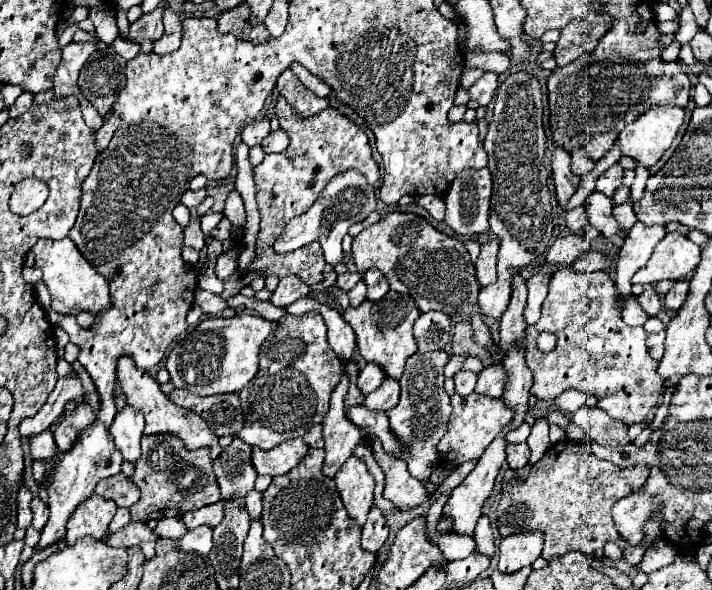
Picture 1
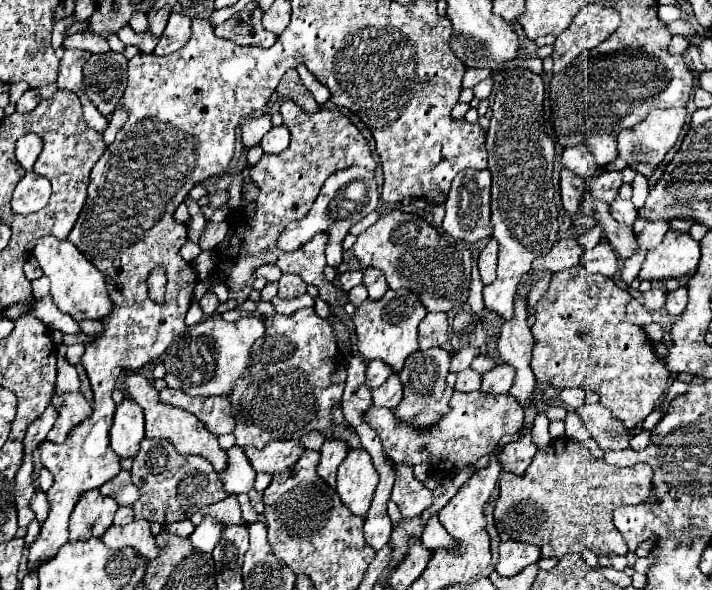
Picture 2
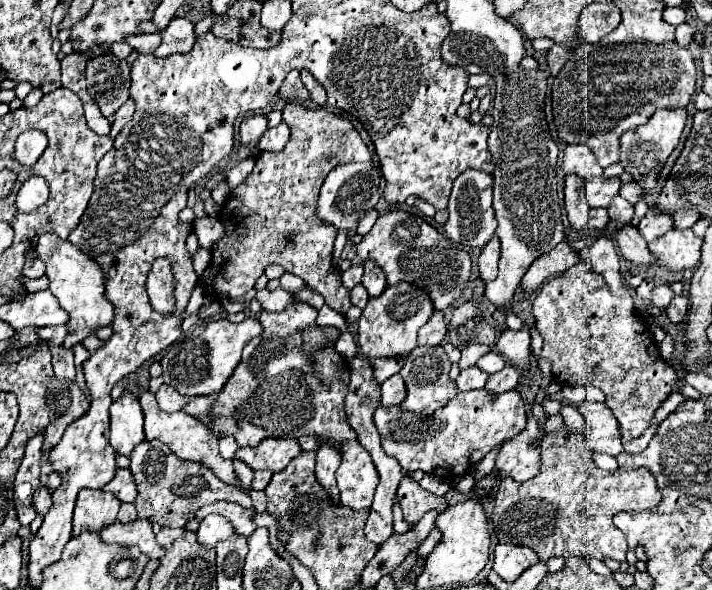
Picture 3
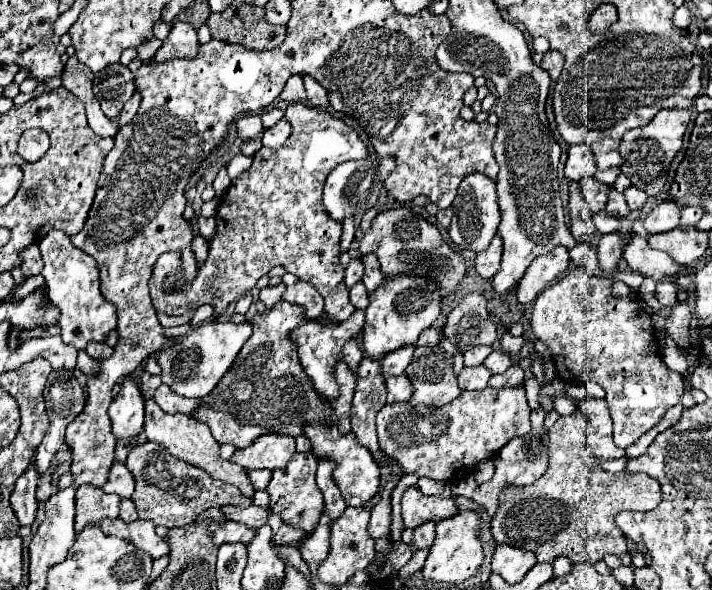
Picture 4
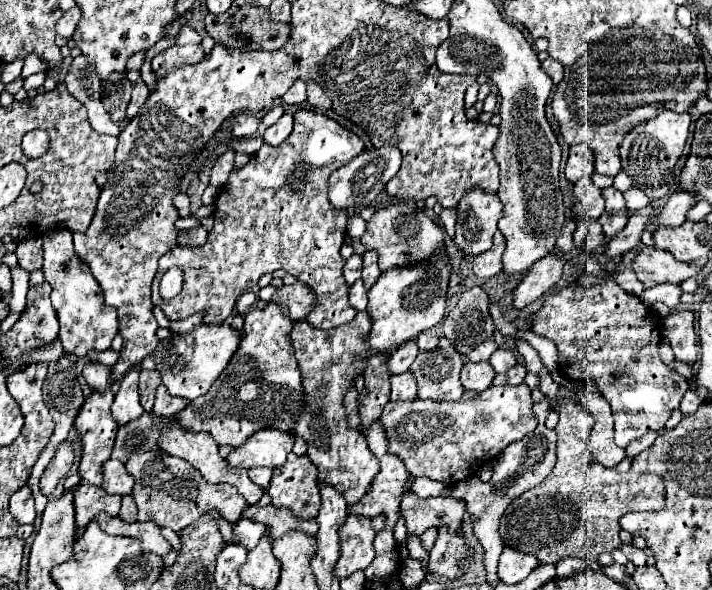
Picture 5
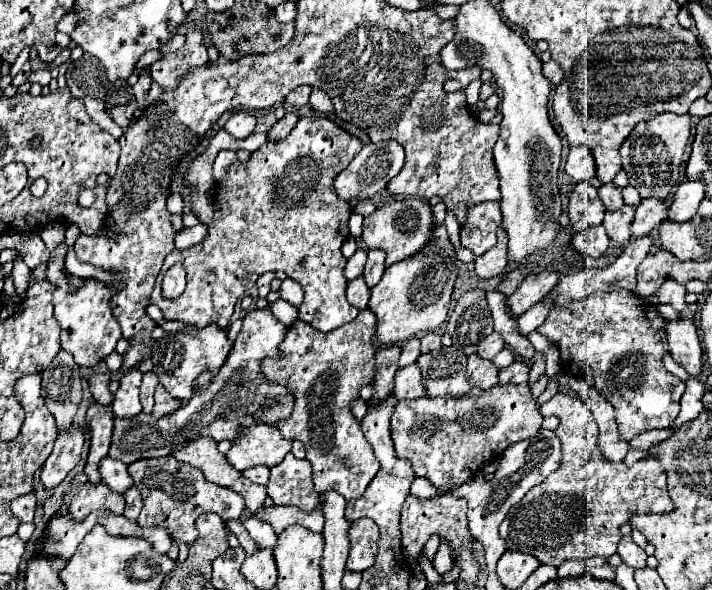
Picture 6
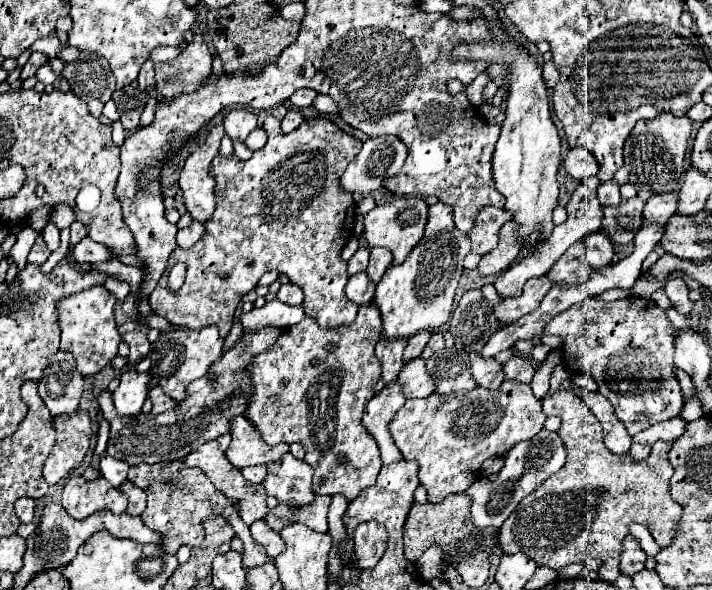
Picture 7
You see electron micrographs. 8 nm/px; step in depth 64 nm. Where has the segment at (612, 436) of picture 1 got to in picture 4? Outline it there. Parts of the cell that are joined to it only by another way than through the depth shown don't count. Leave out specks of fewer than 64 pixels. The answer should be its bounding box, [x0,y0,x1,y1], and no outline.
[578,396,626,460]

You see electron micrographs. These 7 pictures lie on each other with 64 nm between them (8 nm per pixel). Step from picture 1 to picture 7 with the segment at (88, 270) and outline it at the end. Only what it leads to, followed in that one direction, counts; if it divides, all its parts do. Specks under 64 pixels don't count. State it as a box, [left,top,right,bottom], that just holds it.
[58,286,122,376]

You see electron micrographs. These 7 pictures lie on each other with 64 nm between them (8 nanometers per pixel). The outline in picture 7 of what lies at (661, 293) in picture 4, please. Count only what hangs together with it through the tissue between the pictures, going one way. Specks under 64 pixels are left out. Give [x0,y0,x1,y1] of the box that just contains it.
[666,278,694,316]

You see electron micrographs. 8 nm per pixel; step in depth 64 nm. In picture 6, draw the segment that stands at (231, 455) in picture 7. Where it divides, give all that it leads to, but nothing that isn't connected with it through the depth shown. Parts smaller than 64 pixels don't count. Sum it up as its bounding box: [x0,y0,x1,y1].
[226,416,292,470]

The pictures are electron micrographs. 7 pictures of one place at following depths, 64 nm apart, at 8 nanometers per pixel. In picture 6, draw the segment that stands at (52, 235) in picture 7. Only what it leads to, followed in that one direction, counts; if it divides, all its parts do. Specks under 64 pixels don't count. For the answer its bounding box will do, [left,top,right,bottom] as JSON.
[40,222,66,251]

